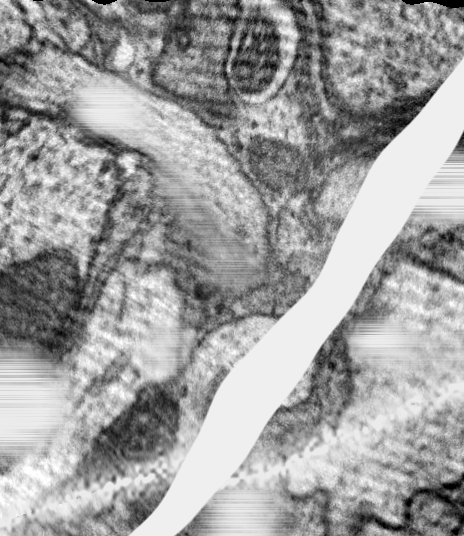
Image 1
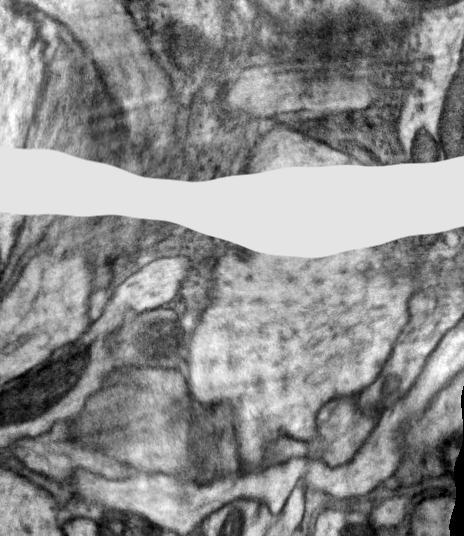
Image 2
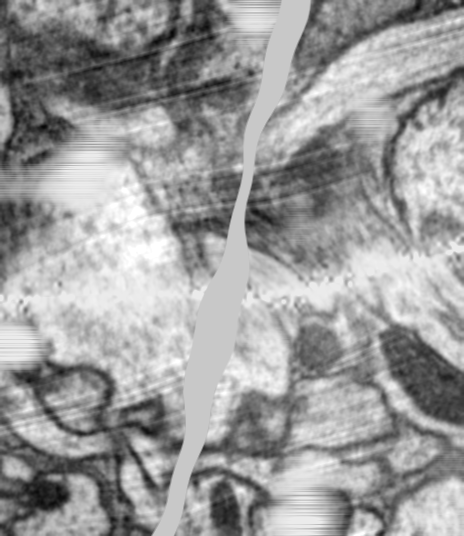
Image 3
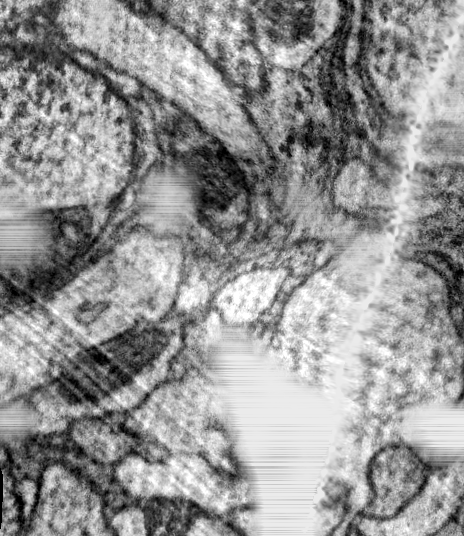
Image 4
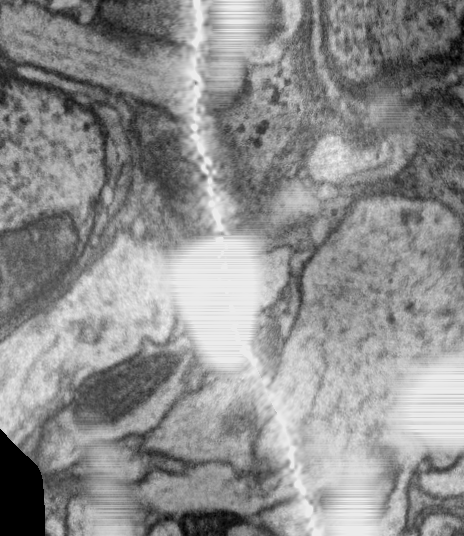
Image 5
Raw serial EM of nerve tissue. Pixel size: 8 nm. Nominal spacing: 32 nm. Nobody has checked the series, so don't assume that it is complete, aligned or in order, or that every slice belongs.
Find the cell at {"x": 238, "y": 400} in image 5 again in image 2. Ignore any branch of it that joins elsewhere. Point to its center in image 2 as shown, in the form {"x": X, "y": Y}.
{"x": 148, "y": 424}

